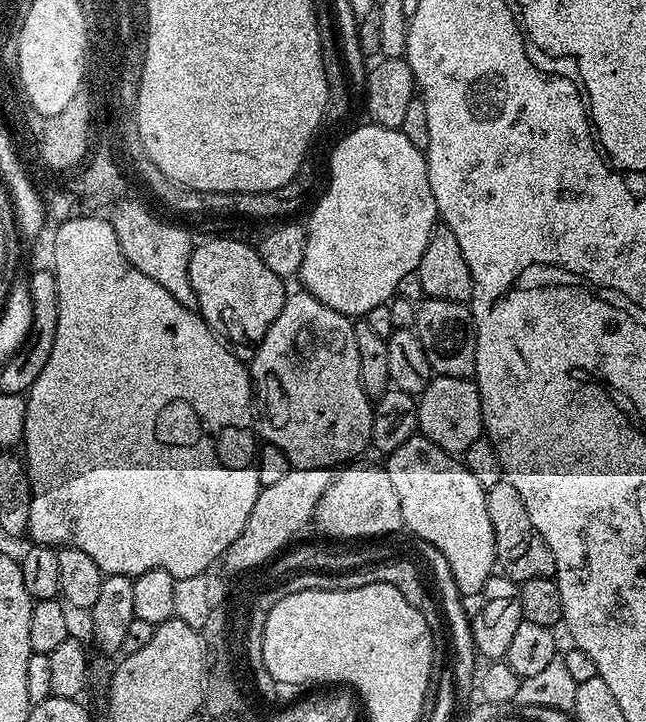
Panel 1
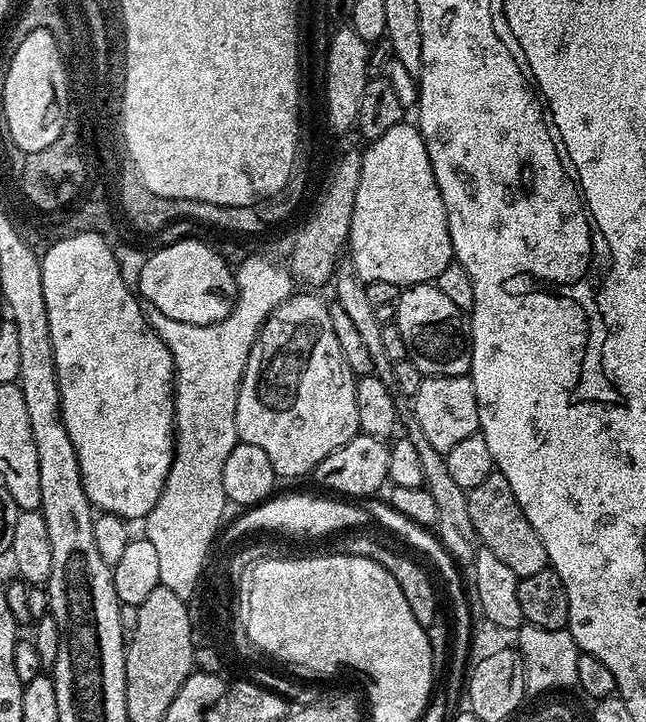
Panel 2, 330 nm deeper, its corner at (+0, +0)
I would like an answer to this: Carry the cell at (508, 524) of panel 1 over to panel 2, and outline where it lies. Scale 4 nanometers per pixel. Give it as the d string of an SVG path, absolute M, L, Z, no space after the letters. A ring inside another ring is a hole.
M498 470L492 471L479 486L467 489L470 519L476 531L477 541L494 554L519 578L538 574L538 570L549 567L546 546L542 546L542 538L530 526L522 506L518 506L518 498L514 498L514 490L510 490L510 482Z

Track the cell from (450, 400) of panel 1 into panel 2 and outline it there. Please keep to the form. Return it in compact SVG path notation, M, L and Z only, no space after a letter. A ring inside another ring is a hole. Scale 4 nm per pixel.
M471 375L425 376L422 386L418 386L415 396L411 397L410 407L422 434L426 434L430 446L439 452L447 454L457 442L463 442L470 438L470 434L480 431L478 398L474 394Z

